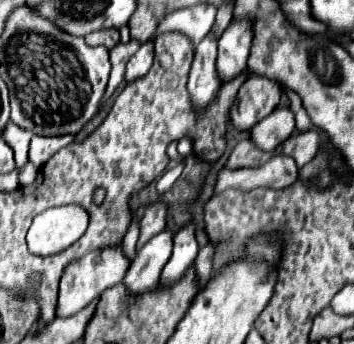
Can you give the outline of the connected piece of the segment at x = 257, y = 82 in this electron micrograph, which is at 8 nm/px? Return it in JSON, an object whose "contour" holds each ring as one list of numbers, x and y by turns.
{"contour":[[251,74,239,88,231,106,231,124,237,130,251,130,259,120,269,116,281,98,281,84]]}

